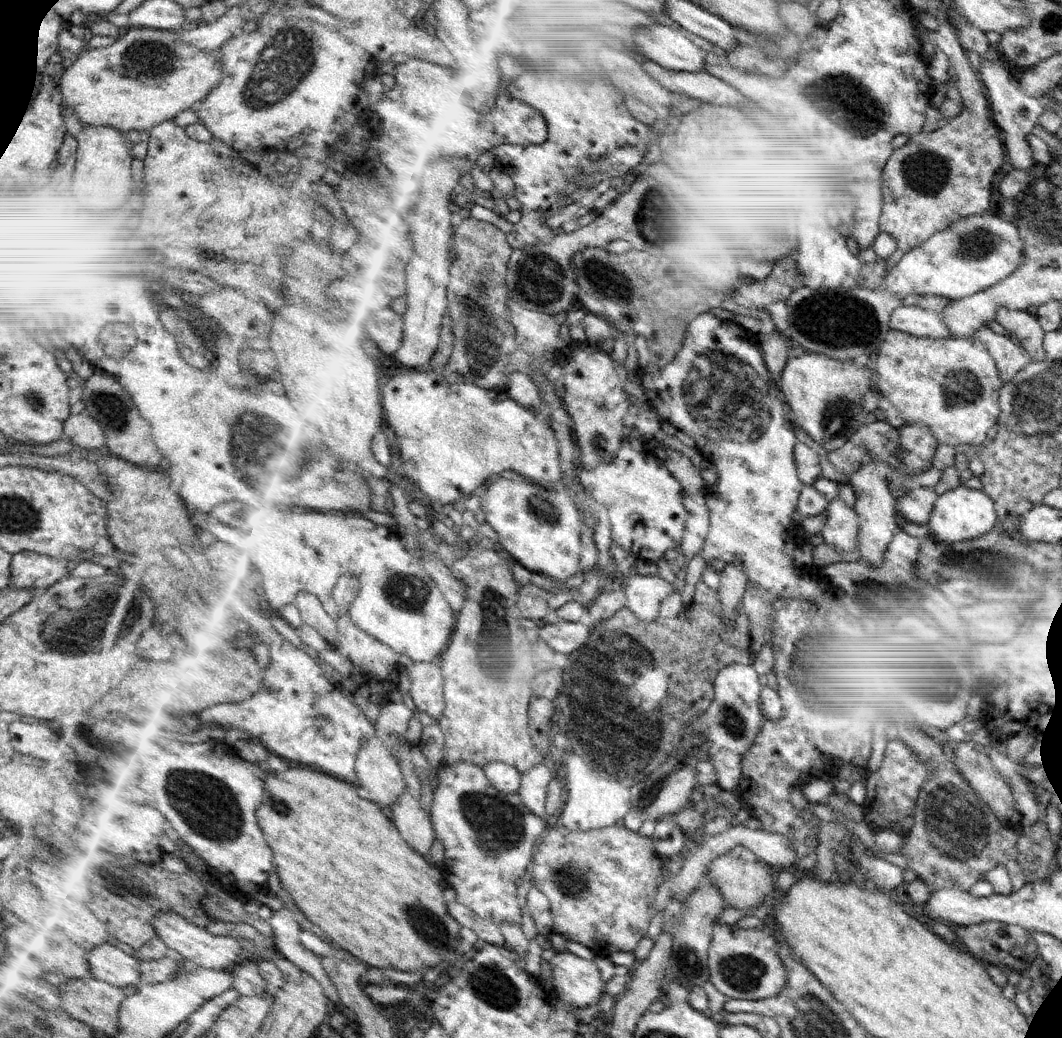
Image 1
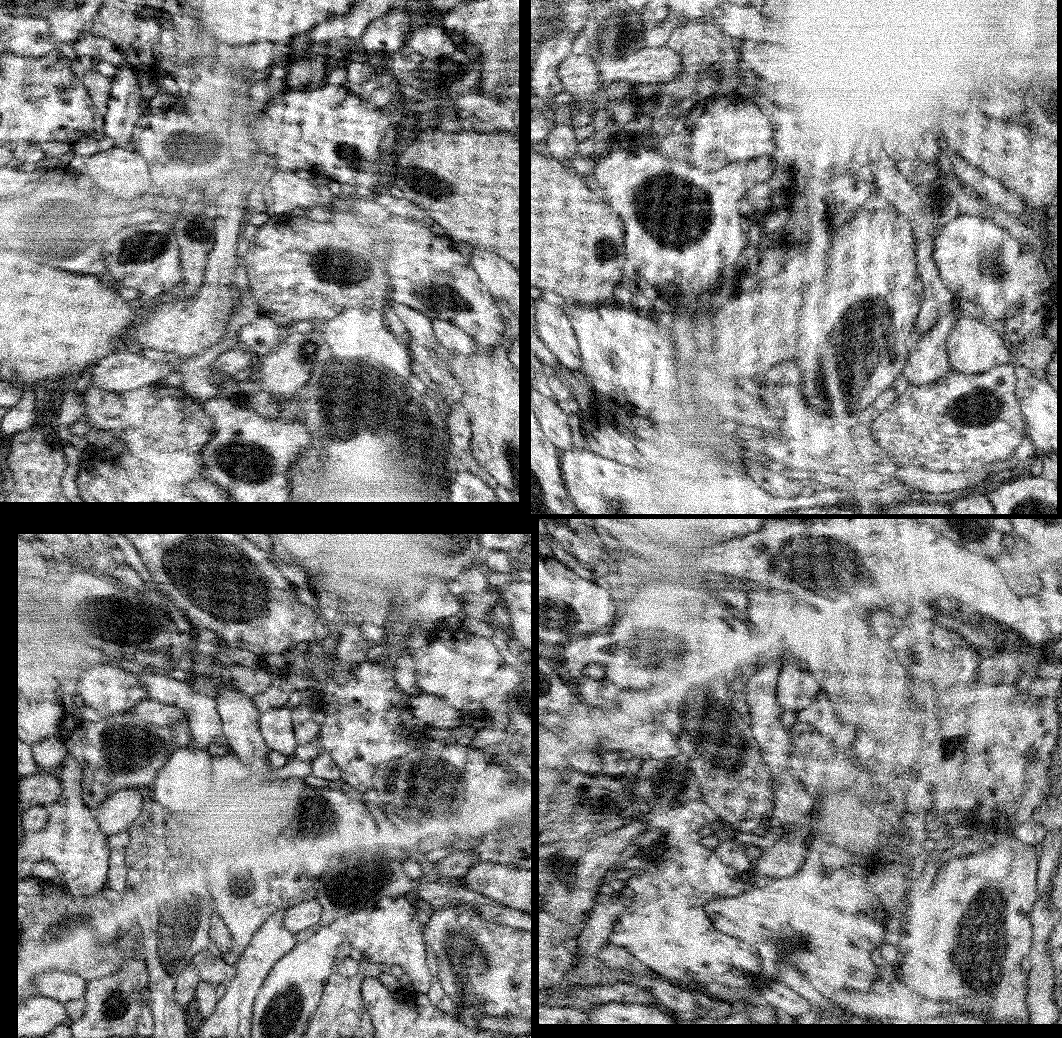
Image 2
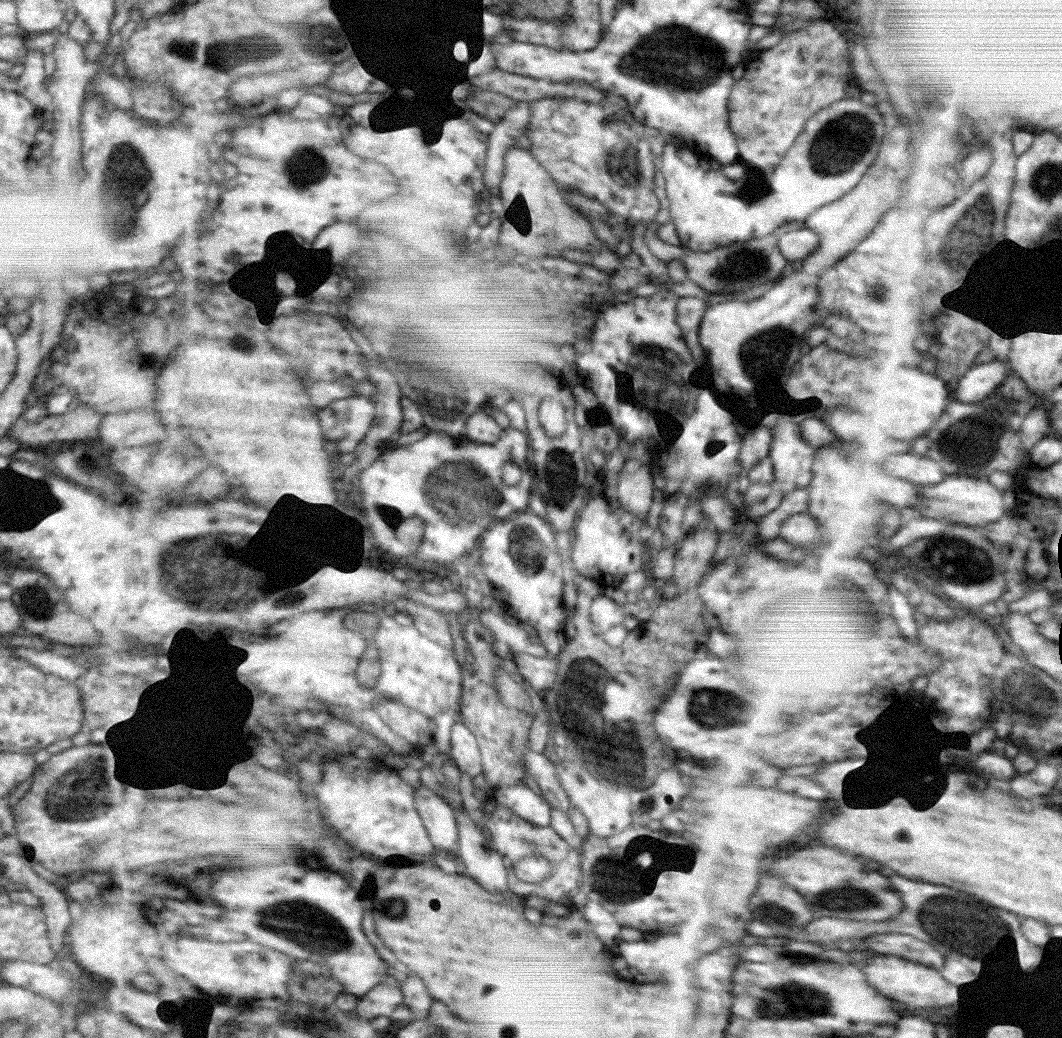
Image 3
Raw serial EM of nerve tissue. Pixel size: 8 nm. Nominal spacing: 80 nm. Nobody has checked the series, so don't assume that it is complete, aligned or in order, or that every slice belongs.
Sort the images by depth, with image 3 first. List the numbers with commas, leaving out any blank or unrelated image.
3, 2, 1

